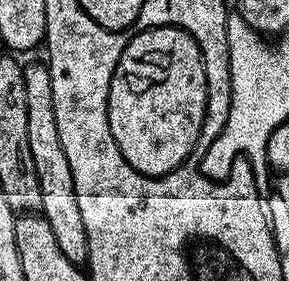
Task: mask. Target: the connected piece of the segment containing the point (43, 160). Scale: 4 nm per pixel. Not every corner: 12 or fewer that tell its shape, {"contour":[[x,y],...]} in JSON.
{"contour":[[27,63],[29,149],[41,213],[61,253],[86,264],[89,241],[57,133],[53,81]]}

